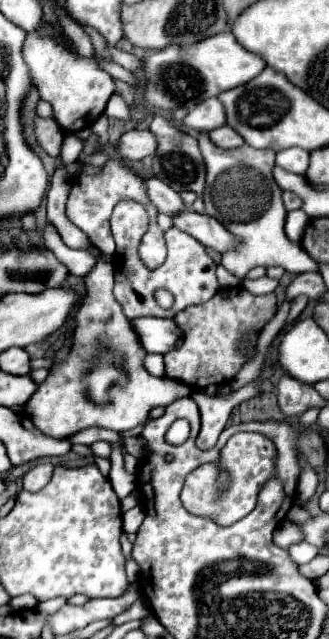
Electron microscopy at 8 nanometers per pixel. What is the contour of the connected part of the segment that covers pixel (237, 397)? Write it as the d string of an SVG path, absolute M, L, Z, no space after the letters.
M266 369L256 381L244 385L242 389L238 391L232 391L228 395L214 395L214 397L208 397L204 395L202 391L194 391L190 397L198 403L200 407L200 415L202 415L202 429L200 429L200 435L196 439L196 445L202 449L202 451L208 451L216 445L220 433L224 431L228 419L230 419L230 413L234 407L238 407L242 401L258 395L258 383L262 379L270 379L272 375L272 369Z

